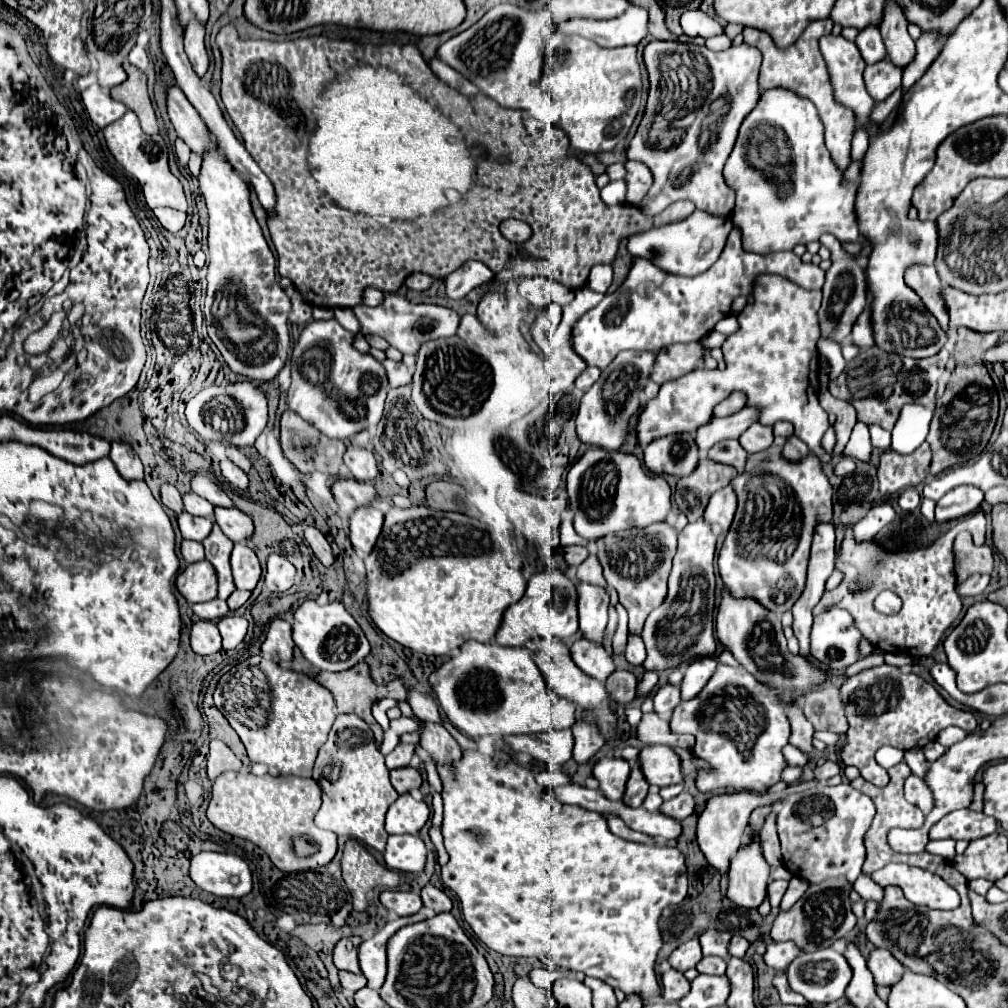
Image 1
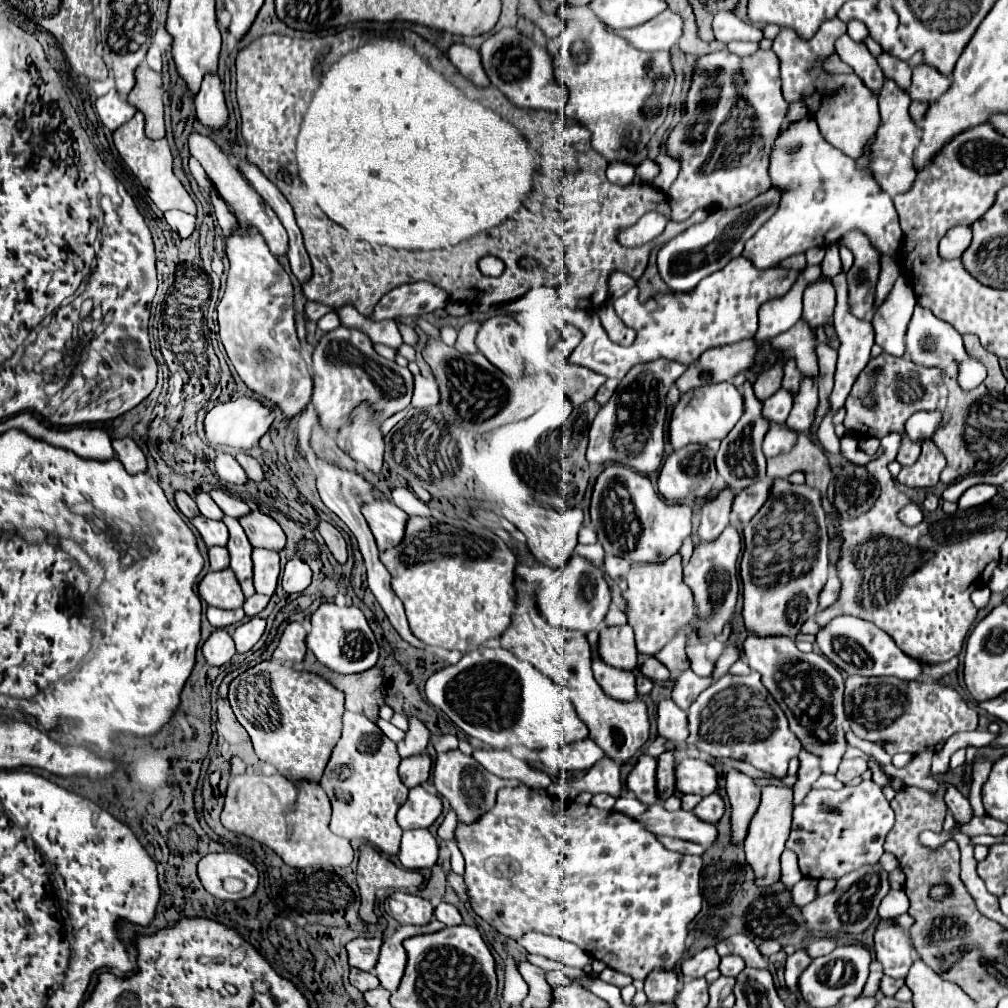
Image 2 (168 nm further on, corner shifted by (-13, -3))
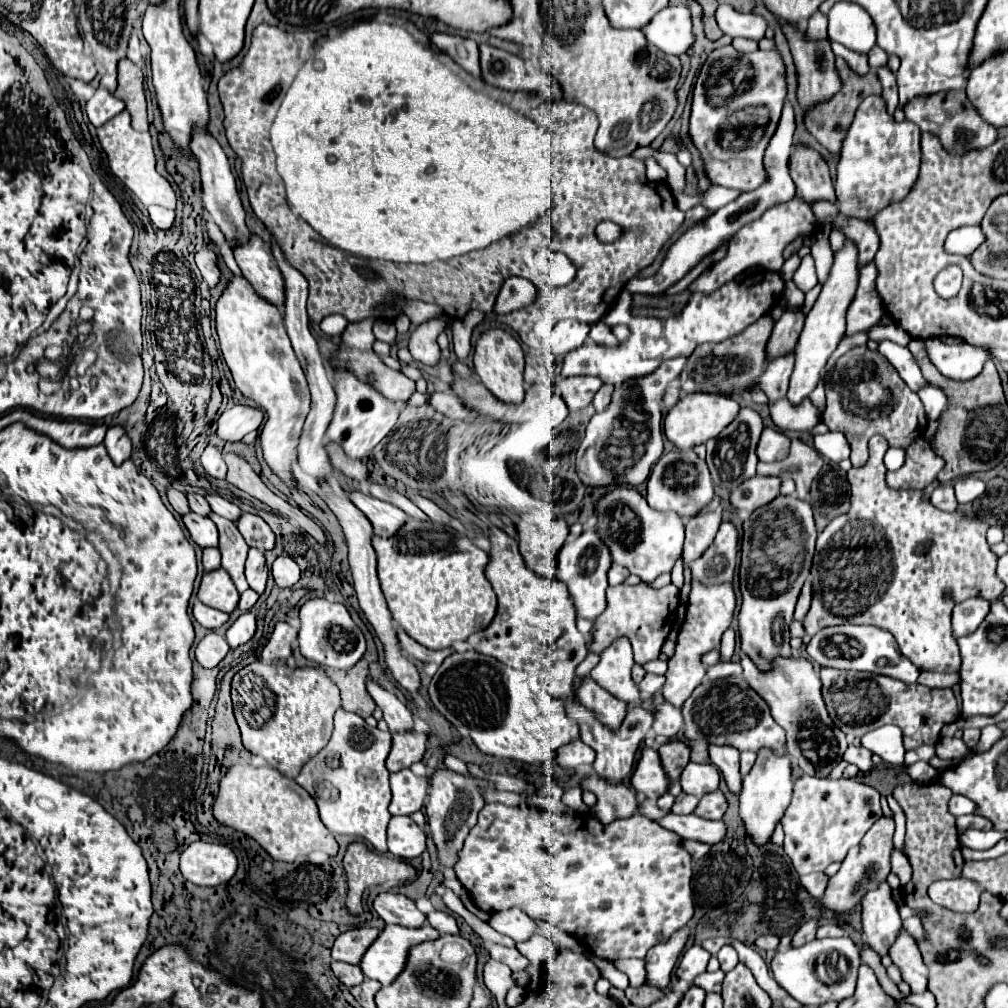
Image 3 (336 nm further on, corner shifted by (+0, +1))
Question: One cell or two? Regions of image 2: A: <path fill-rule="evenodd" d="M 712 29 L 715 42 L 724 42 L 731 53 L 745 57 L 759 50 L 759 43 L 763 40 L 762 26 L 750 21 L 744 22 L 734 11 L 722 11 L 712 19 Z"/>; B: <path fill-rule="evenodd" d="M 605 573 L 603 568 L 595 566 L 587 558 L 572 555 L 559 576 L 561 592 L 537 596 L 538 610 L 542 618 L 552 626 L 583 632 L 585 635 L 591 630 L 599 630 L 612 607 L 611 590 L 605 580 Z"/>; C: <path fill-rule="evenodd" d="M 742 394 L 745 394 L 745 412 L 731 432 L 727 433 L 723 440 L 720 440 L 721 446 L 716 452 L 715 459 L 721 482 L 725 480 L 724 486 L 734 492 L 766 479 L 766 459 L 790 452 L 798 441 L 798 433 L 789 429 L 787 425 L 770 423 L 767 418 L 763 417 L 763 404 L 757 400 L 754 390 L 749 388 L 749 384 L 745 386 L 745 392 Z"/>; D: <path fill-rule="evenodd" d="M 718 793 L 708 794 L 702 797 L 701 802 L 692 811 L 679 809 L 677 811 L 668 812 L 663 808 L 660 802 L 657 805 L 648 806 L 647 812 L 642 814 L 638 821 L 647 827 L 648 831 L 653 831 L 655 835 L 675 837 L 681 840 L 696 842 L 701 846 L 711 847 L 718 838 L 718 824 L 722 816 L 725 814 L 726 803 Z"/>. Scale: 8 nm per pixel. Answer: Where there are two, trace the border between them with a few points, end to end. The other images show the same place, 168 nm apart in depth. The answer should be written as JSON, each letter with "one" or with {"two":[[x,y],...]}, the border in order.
{"A":{"two":[[757,43],[747,40],[734,40],[727,46]]},"B":"one","C":{"two":[[770,423],[761,442],[761,449],[766,458]]},"D":{"two":[[692,810],[704,821],[712,822],[715,825]]}}

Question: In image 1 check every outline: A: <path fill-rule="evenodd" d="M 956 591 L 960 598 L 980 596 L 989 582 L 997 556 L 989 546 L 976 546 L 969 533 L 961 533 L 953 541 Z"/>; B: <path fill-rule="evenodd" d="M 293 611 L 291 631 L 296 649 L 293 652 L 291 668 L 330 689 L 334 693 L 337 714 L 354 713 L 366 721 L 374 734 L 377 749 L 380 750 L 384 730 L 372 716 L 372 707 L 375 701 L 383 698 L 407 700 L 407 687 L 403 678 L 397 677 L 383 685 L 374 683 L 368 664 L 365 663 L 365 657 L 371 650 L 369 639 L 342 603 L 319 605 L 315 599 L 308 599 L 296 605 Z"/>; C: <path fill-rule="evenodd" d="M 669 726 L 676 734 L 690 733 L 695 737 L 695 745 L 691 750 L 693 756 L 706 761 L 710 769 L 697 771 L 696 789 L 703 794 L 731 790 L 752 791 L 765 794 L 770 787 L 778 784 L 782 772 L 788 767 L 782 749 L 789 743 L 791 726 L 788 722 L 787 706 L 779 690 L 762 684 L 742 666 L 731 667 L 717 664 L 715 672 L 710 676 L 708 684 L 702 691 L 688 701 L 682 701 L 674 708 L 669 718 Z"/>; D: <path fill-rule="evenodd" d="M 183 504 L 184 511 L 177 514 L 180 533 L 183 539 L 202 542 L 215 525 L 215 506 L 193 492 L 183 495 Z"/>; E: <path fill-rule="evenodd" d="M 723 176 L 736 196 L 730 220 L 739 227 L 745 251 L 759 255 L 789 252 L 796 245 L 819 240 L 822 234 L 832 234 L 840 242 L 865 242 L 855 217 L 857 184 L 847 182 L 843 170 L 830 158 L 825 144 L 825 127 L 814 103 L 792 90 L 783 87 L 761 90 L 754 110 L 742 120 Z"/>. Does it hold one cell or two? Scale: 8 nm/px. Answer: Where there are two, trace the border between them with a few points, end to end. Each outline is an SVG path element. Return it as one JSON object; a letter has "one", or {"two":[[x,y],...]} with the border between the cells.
{"A":{"two":[[989,574],[976,572],[957,584]]},"B":{"two":[[296,649],[313,666],[326,671],[345,670],[364,660]]},"C":"one","D":{"two":[[184,511],[205,516],[213,521]]},"E":"one"}

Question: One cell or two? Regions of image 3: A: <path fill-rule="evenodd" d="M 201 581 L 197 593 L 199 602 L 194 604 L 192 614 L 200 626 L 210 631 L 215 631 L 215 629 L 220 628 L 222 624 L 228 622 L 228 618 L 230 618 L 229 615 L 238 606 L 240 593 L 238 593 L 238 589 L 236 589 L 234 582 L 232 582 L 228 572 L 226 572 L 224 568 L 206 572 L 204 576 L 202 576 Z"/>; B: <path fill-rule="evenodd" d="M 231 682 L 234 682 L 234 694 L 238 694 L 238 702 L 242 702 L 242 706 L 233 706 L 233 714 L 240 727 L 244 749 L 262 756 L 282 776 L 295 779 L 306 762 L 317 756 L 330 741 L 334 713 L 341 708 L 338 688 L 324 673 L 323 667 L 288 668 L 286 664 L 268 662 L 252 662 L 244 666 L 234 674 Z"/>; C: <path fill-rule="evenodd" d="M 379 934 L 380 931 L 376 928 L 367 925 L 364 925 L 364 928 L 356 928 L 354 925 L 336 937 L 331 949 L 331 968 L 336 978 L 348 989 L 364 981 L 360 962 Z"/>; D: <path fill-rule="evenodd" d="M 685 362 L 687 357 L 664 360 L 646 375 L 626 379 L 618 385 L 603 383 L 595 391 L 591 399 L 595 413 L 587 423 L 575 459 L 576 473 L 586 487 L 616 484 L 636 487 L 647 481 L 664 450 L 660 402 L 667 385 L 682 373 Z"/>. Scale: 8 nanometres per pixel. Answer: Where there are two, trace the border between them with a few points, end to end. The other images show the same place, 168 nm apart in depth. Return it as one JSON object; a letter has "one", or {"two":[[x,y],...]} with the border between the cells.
{"A":{"two":[[199,601],[214,607],[229,614]]},"B":"one","C":{"two":[[332,961],[341,960],[359,965]]},"D":{"two":[[614,385],[607,405],[601,411],[595,413]]}}

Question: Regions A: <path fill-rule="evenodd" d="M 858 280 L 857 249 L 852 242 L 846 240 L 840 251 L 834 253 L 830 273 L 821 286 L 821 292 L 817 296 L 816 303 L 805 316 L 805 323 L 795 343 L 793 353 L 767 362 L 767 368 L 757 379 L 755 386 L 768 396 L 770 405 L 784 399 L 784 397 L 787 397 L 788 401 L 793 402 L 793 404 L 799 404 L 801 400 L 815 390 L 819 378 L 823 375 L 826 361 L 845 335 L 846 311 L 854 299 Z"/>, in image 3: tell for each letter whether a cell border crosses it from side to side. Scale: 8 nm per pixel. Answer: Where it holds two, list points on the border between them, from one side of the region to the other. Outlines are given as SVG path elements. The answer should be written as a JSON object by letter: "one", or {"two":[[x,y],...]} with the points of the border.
{"A":{"two":[[793,353],[794,362],[786,396]]}}

